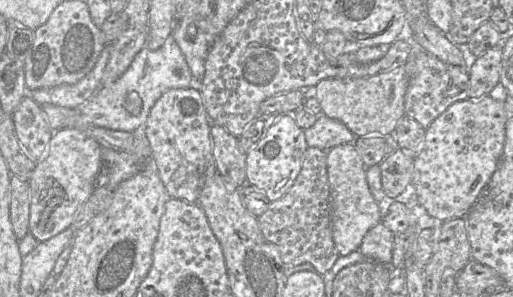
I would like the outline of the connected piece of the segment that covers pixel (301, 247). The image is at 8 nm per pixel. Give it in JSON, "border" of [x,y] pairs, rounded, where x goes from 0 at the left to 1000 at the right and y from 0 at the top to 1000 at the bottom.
{"border":[[[600,495],[571,626],[552,663],[526,680],[520,707],[503,731],[515,801],[542,835],[558,896],[602,886],[628,929],[647,902],[661,865],[647,795],[637,512],[618,495]]]}

